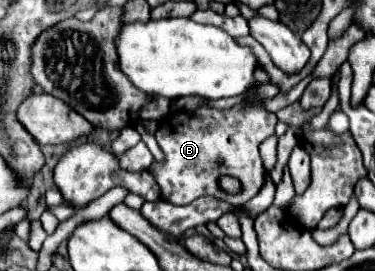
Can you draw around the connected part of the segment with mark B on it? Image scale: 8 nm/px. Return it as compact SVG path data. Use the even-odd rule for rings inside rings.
M248 96L246 102L228 110L198 106L194 110L178 110L176 114L170 112L160 120L162 124L154 136L164 152L164 160L152 162L150 172L154 172L154 180L158 182L160 194L166 202L186 206L192 200L208 194L240 206L260 192L266 180L266 170L258 146L274 134L276 126L276 114L264 110L260 102L260 96ZM220 176L236 176L242 184L240 192L226 194L218 186Z

